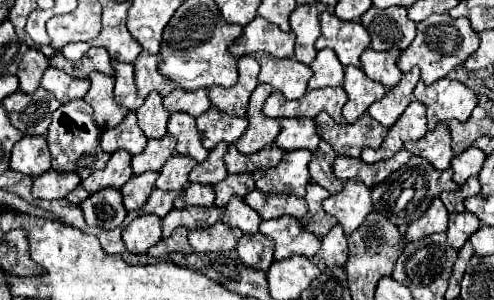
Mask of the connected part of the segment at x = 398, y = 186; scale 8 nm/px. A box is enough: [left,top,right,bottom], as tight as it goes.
[371,157,459,229]

